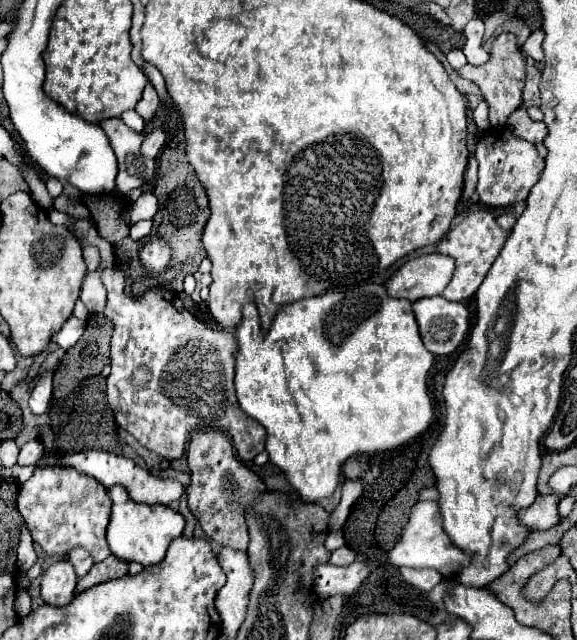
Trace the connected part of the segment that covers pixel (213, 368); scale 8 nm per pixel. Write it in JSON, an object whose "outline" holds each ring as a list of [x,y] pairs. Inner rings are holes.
{"outline":[[[106,270],[102,282],[108,292],[108,302],[104,316],[112,320],[114,334],[110,342],[110,362],[112,372],[108,376],[108,404],[114,410],[118,428],[130,432],[142,446],[156,452],[166,460],[176,460],[186,452],[190,434],[198,428],[216,428],[228,432],[240,460],[254,460],[264,450],[264,428],[256,420],[248,418],[234,396],[234,358],[236,342],[228,330],[212,330],[194,318],[180,302],[180,298],[170,290],[148,290],[140,298],[130,298],[124,294],[124,274],[120,270]],[[138,366],[148,366],[152,370],[150,386],[144,390],[134,390],[130,384],[132,372]]]}

